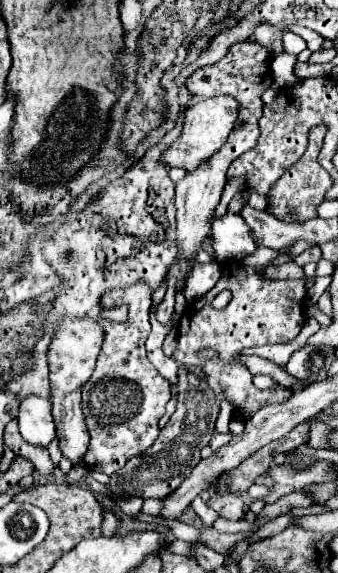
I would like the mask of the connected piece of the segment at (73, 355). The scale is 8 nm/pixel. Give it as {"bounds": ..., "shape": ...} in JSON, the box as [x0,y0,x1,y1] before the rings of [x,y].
{"bounds":[48,319,104,465],"shape":[[[64,319],[62,329],[56,333],[50,351],[48,351],[48,363],[50,363],[50,385],[52,385],[52,415],[56,421],[56,435],[60,451],[66,459],[72,461],[72,465],[78,465],[82,455],[88,451],[88,429],[84,423],[84,415],[80,409],[80,389],[90,379],[96,357],[100,353],[100,345],[104,341],[102,327],[92,323],[92,319]]]}

